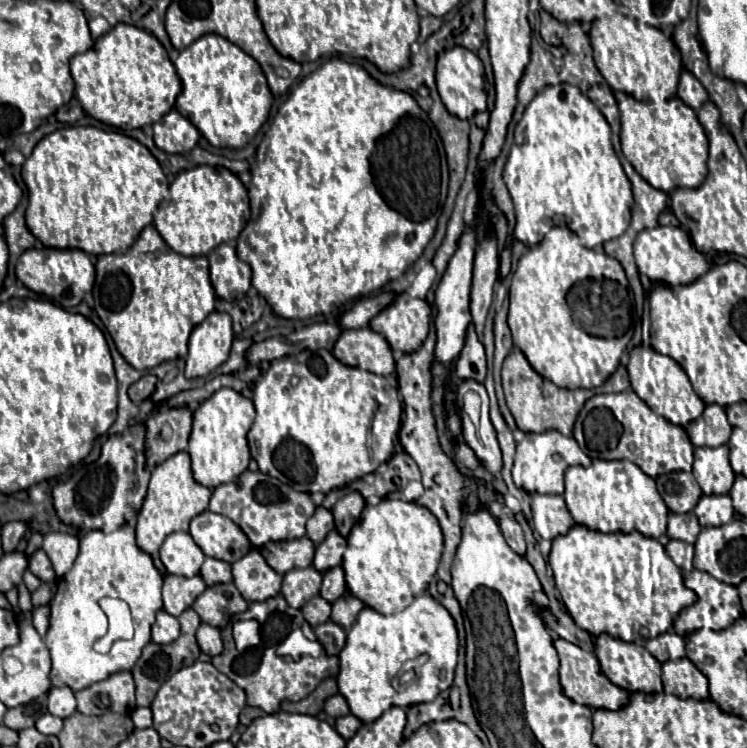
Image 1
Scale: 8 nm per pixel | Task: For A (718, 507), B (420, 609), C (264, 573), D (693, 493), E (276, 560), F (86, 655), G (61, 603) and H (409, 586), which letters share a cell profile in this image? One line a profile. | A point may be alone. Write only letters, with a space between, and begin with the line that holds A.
A
B
C
D
E
F G
H

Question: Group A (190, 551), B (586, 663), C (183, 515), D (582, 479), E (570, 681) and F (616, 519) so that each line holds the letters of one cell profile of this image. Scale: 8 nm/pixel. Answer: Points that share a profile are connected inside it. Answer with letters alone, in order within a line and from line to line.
A
B E
C
D F

